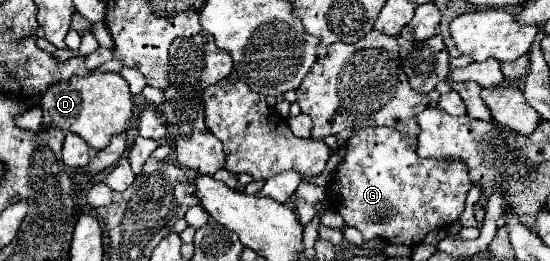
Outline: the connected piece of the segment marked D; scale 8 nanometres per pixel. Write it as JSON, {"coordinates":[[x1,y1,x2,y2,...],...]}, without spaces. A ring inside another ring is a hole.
{"coordinates":[[90,73,88,77,72,77,68,81,58,81,42,97,44,125,66,129,84,137,92,149,102,149,118,133,126,133,132,125,134,103,128,83,120,73]]}

